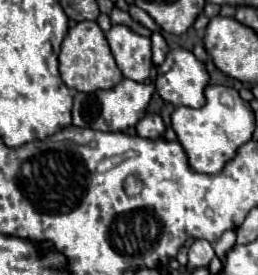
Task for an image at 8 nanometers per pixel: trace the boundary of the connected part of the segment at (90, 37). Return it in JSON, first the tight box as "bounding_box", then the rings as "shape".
{"bounding_box":[58,21,124,93],"shape":[[[82,21],[82,23],[76,23],[74,27],[70,27],[70,31],[66,33],[62,47],[60,47],[58,71],[68,89],[82,91],[82,93],[94,93],[98,89],[112,89],[114,85],[118,85],[124,79],[122,71],[118,69],[118,65],[110,53],[106,35],[98,27],[96,21]]]}

